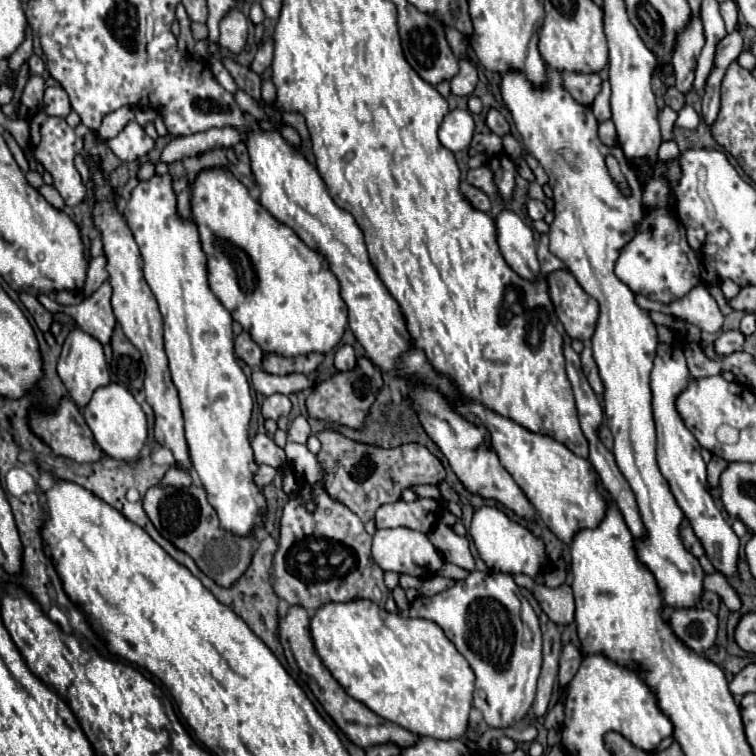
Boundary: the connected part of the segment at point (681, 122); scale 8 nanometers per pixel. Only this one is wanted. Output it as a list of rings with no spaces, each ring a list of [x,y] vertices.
[[[684,105],[680,111],[678,111],[678,119],[676,119],[676,127],[684,127],[684,129],[696,129],[698,127],[698,113],[690,107],[690,105]]]

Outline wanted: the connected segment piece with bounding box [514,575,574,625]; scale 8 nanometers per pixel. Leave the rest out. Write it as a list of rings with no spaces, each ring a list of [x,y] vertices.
[[[514,575],[514,581],[520,585],[520,587],[526,587],[530,589],[542,611],[554,621],[554,623],[560,623],[560,625],[570,625],[574,621],[574,597],[572,597],[572,589],[568,583],[556,587],[556,589],[550,589],[546,585],[536,585],[530,577],[526,575]]]

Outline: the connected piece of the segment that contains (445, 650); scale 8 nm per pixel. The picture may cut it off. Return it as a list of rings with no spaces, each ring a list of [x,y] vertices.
[[[362,599],[350,603],[328,603],[318,609],[310,623],[310,631],[314,647],[334,679],[338,679],[350,697],[364,703],[380,717],[416,735],[434,739],[460,739],[466,733],[472,709],[474,671],[436,623],[426,619],[404,619],[398,613],[388,613],[376,603]]]

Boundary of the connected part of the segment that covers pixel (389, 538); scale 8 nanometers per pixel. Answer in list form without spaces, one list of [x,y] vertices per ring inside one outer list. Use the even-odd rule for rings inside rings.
[[[406,527],[378,529],[374,533],[374,541],[372,541],[372,557],[380,565],[382,571],[394,571],[398,575],[406,573],[406,575],[414,575],[418,579],[434,577],[440,571],[440,567],[444,565],[442,555],[430,543],[428,535],[414,531],[414,529],[406,529]]]

